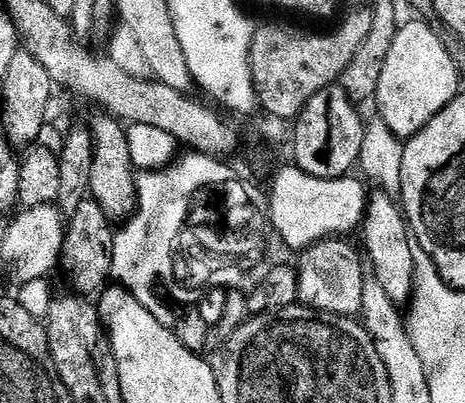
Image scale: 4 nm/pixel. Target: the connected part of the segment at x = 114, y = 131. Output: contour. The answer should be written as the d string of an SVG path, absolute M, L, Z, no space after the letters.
M97 114L91 123L93 161L89 195L110 222L125 222L137 211L137 176L131 160L126 125L108 114Z

